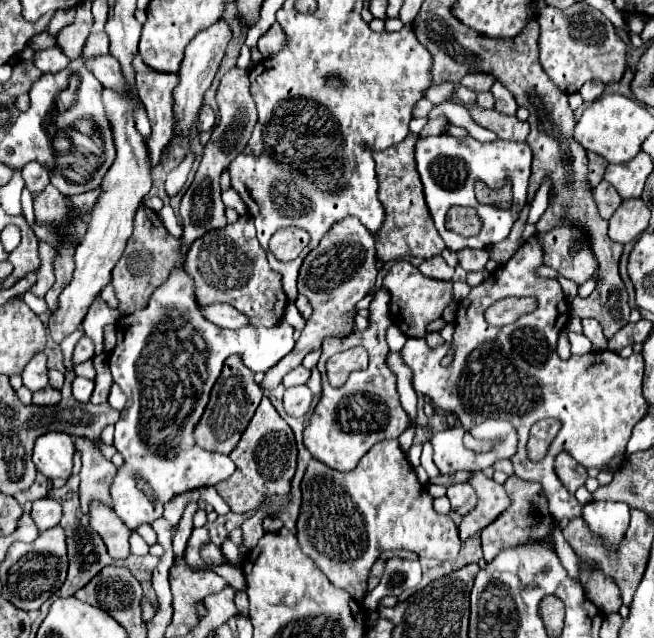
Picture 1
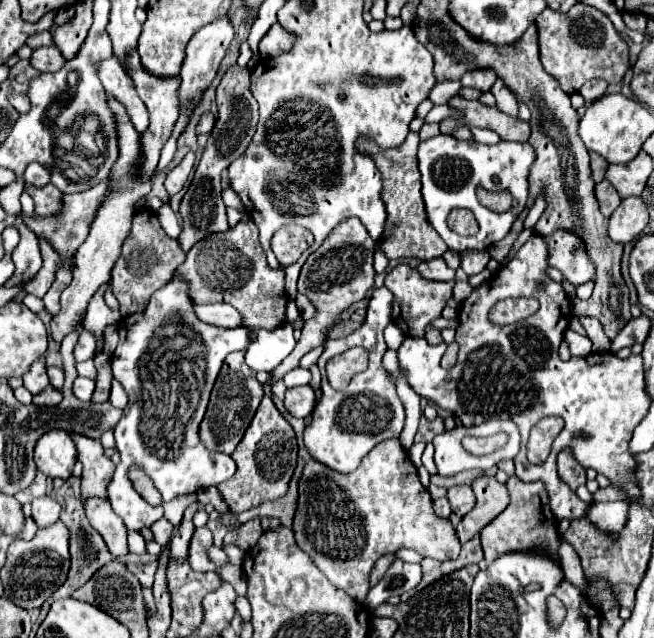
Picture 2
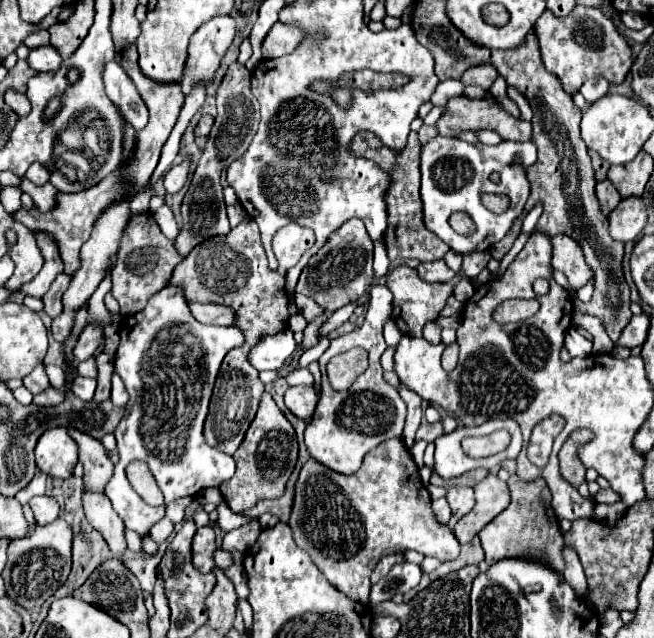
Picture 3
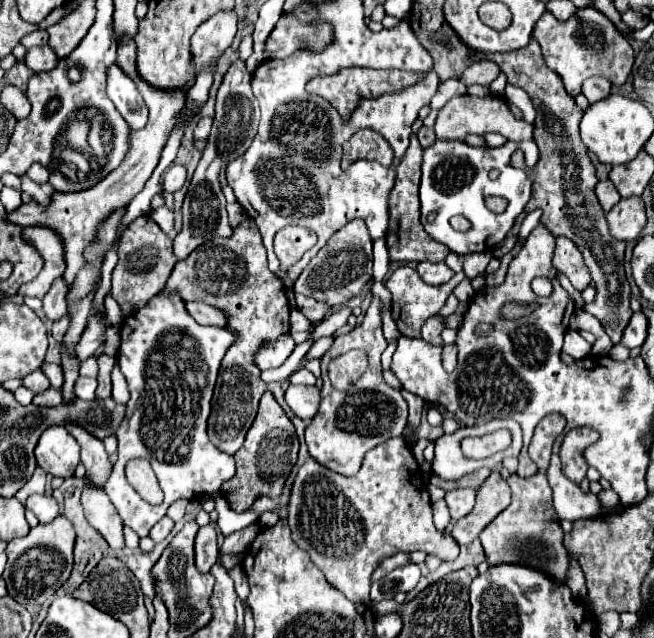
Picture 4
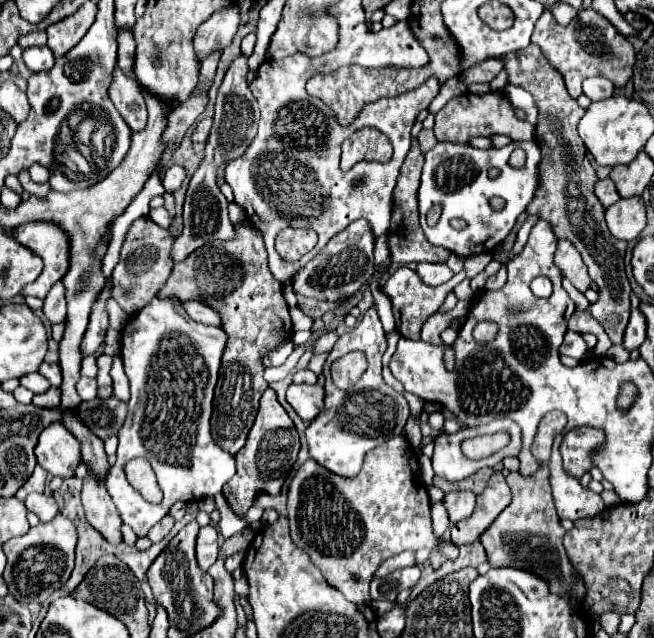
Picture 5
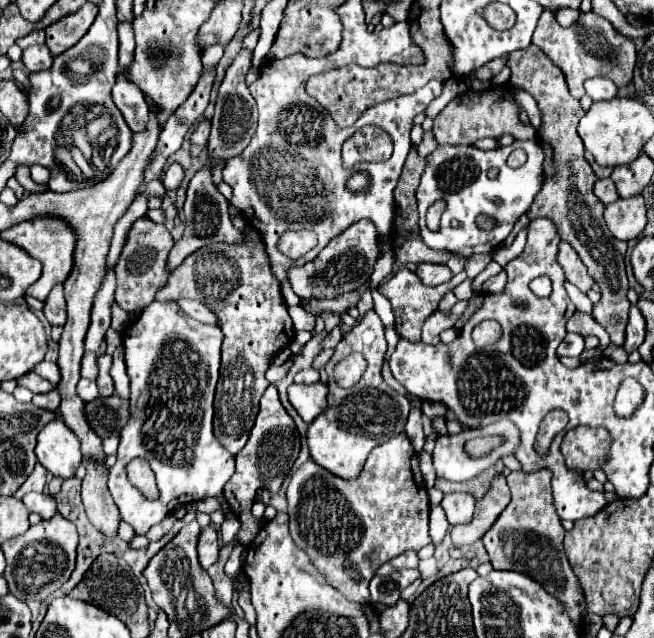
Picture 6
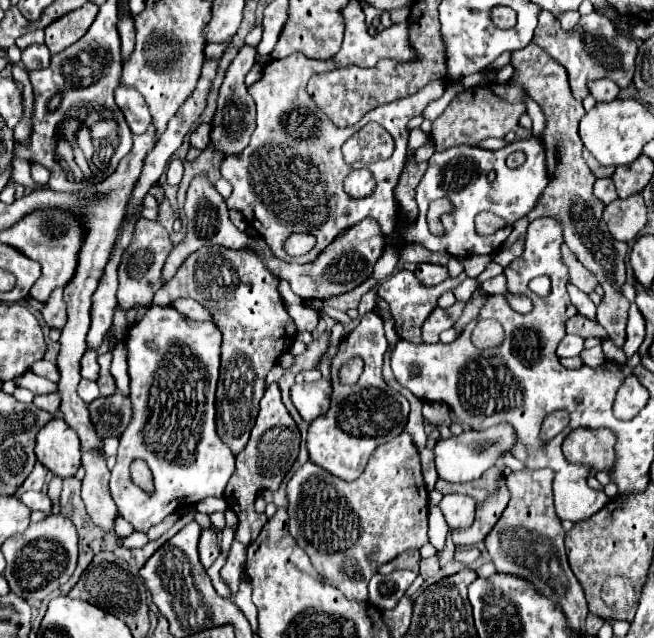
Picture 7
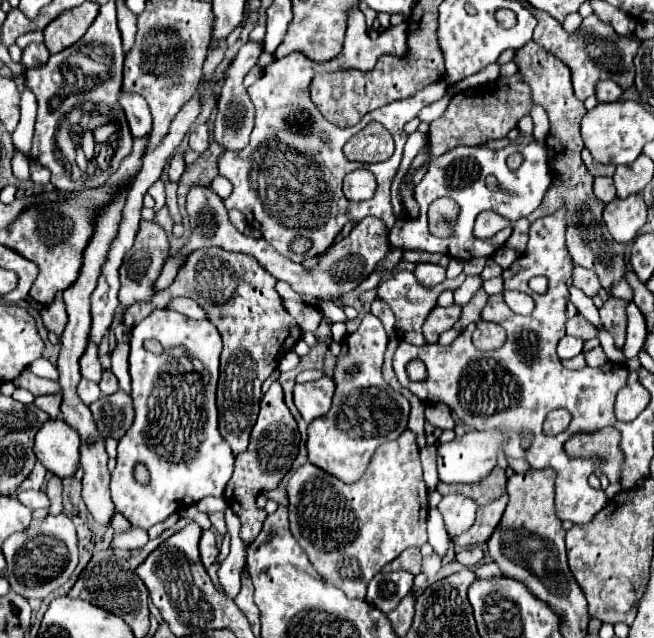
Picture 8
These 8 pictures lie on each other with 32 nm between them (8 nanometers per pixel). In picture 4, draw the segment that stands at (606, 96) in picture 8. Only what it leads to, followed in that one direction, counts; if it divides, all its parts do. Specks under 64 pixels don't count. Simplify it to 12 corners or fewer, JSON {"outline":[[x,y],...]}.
{"outline":[[588,78],[582,94],[590,102],[606,98],[612,84],[604,78]]}

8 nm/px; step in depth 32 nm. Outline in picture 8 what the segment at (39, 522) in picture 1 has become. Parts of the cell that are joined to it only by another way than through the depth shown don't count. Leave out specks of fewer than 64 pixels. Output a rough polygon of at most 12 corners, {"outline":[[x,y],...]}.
{"outline":[[24,490],[18,494],[32,510],[50,506],[44,490]]}

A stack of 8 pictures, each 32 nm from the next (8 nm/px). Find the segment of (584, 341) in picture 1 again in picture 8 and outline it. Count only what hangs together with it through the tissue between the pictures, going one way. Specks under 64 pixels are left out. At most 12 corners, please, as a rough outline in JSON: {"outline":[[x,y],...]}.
{"outline":[[564,336],[558,344],[560,358],[574,358],[582,352],[584,342]]}

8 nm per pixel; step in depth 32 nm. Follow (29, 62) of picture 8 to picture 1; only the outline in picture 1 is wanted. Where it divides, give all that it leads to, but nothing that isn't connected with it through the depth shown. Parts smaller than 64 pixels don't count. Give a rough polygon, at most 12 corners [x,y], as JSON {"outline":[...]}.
{"outline":[[58,46],[34,54],[34,66],[42,72],[60,72],[70,60]]}

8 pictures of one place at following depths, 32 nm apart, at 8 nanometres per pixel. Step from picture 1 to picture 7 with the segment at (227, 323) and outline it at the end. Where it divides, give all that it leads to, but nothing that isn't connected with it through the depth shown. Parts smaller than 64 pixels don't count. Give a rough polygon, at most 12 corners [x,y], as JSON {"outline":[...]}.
{"outline":[[192,298],[172,302],[178,312],[192,320],[212,320],[202,304]]}

